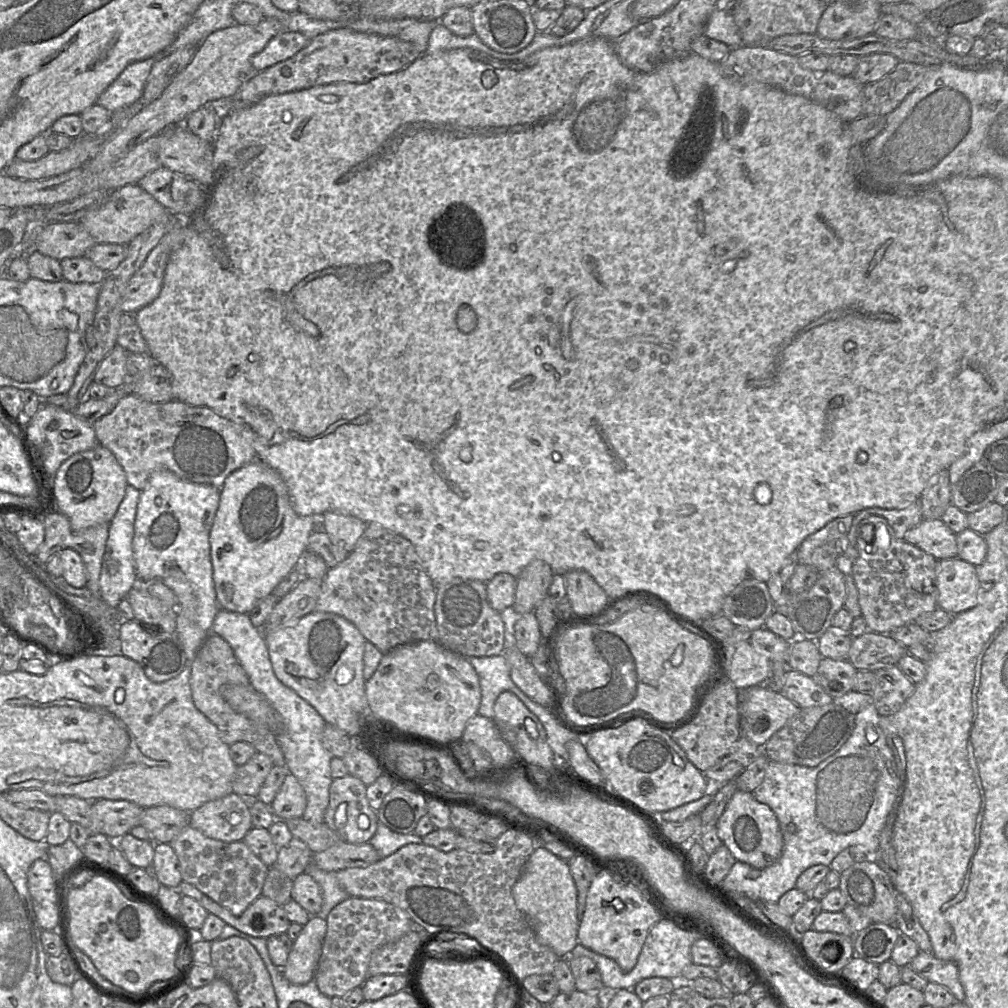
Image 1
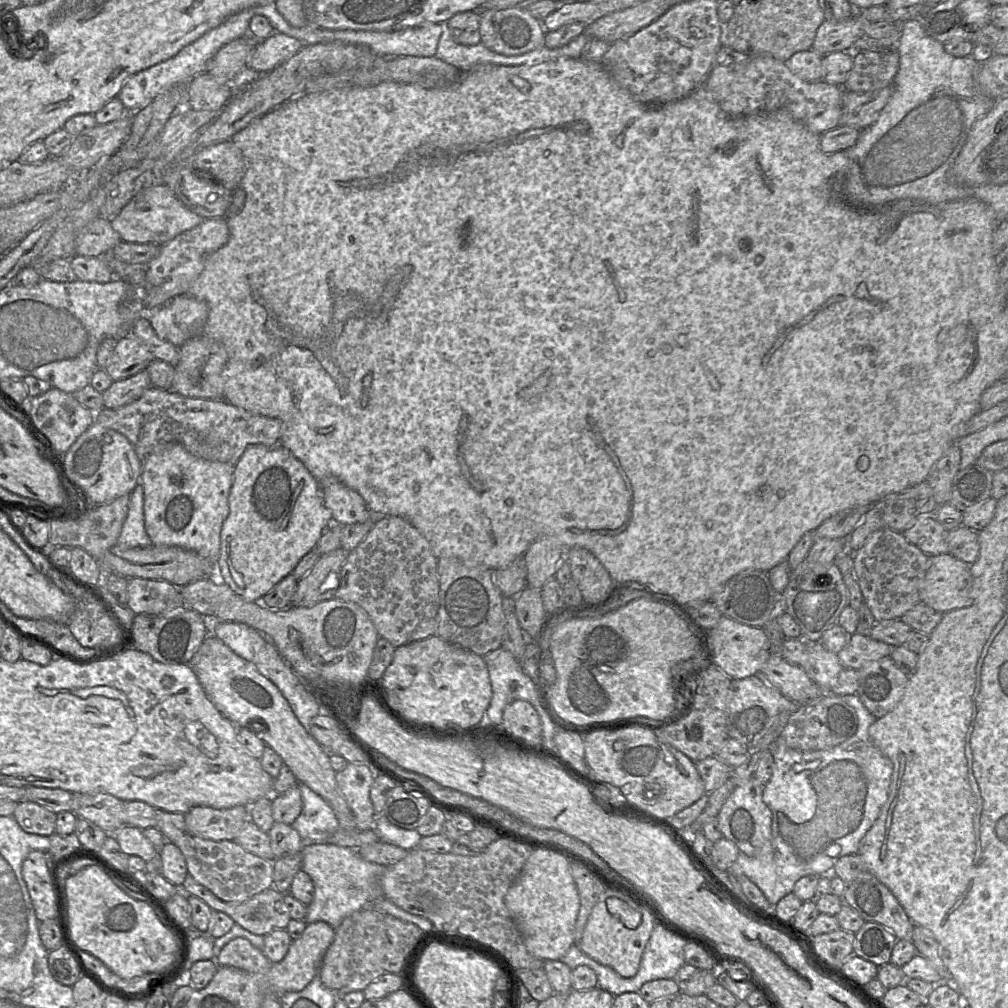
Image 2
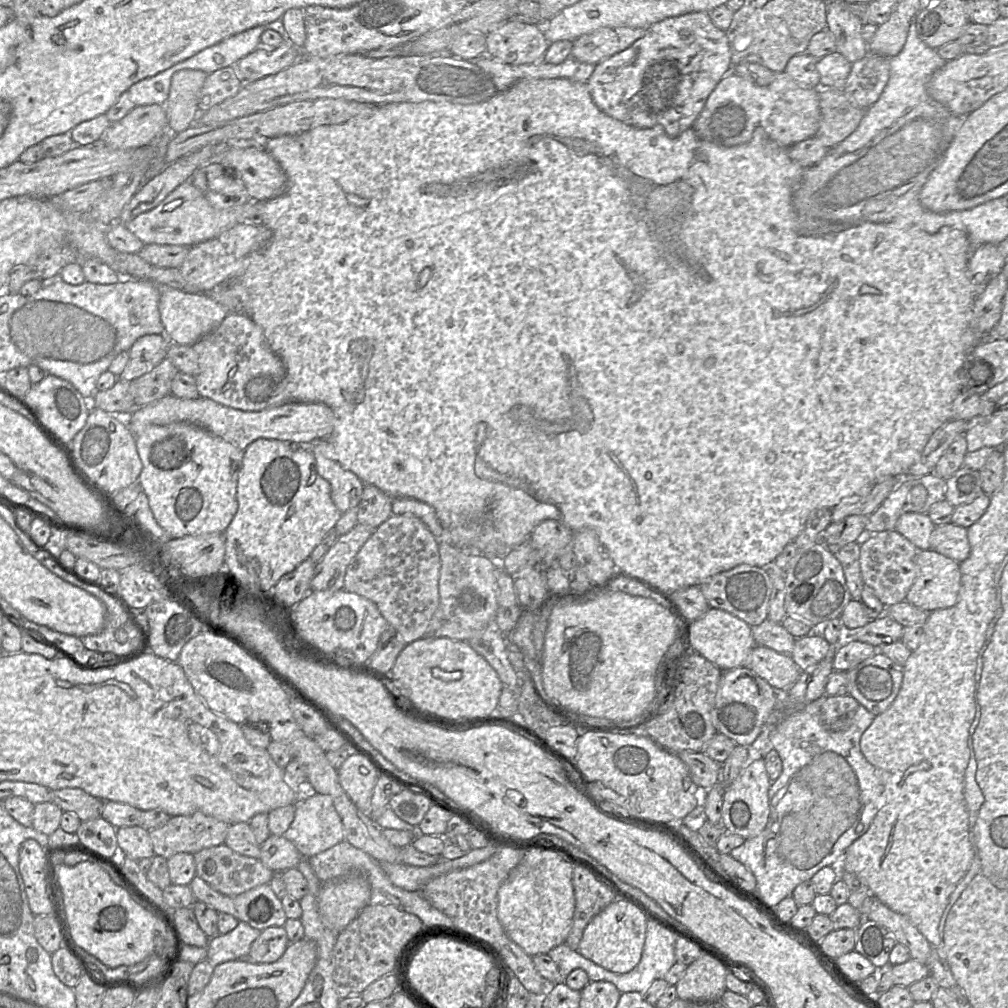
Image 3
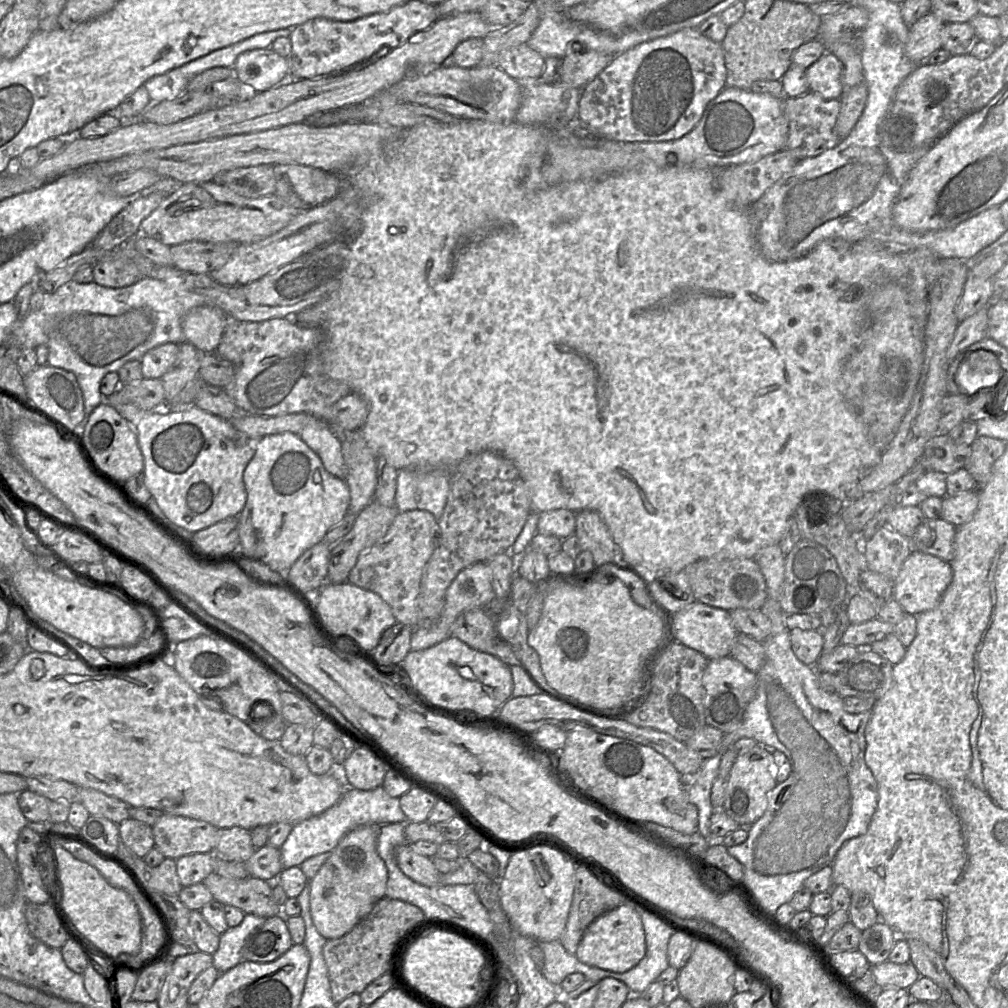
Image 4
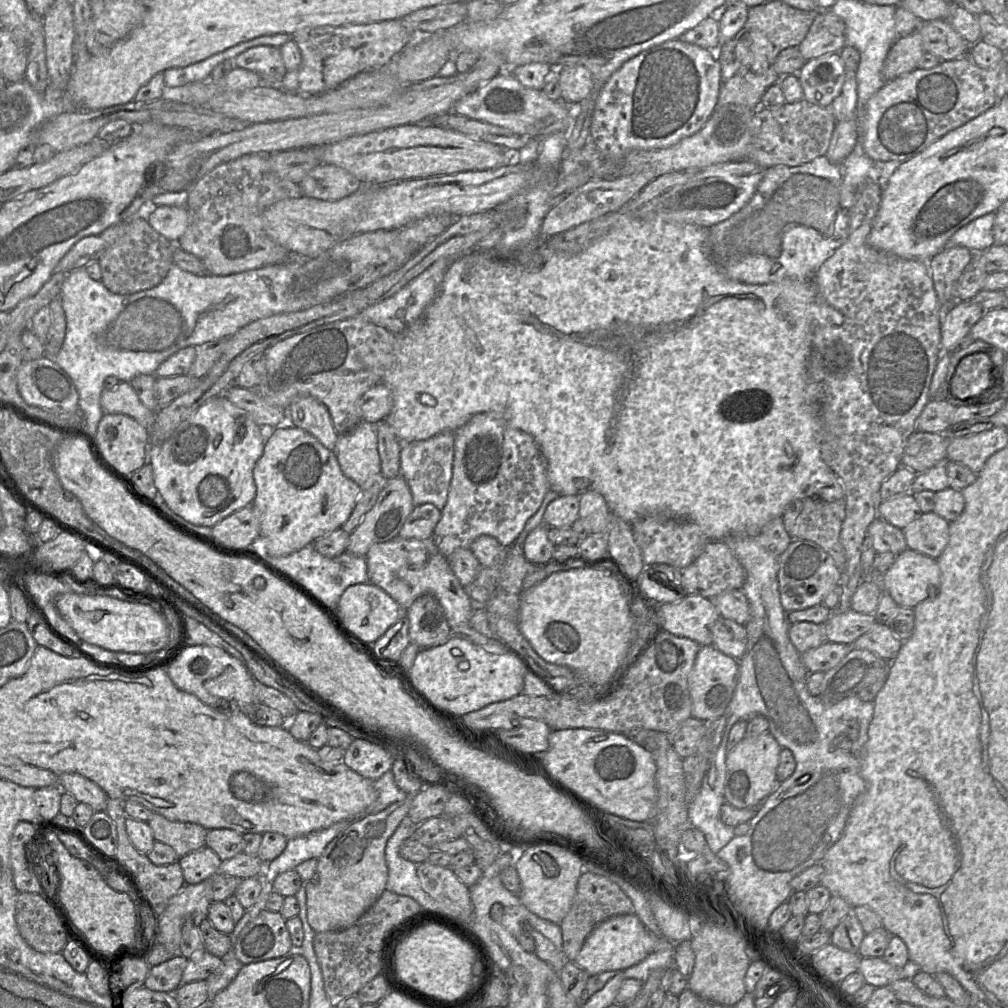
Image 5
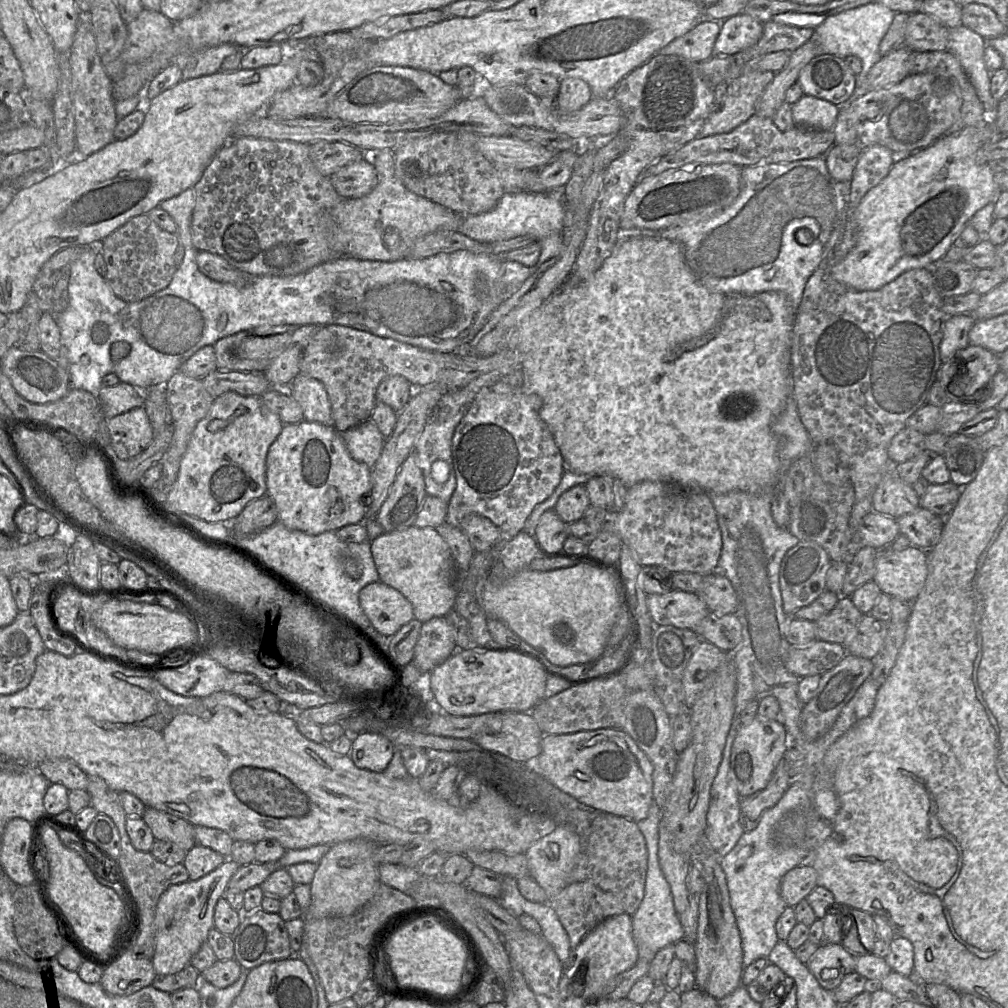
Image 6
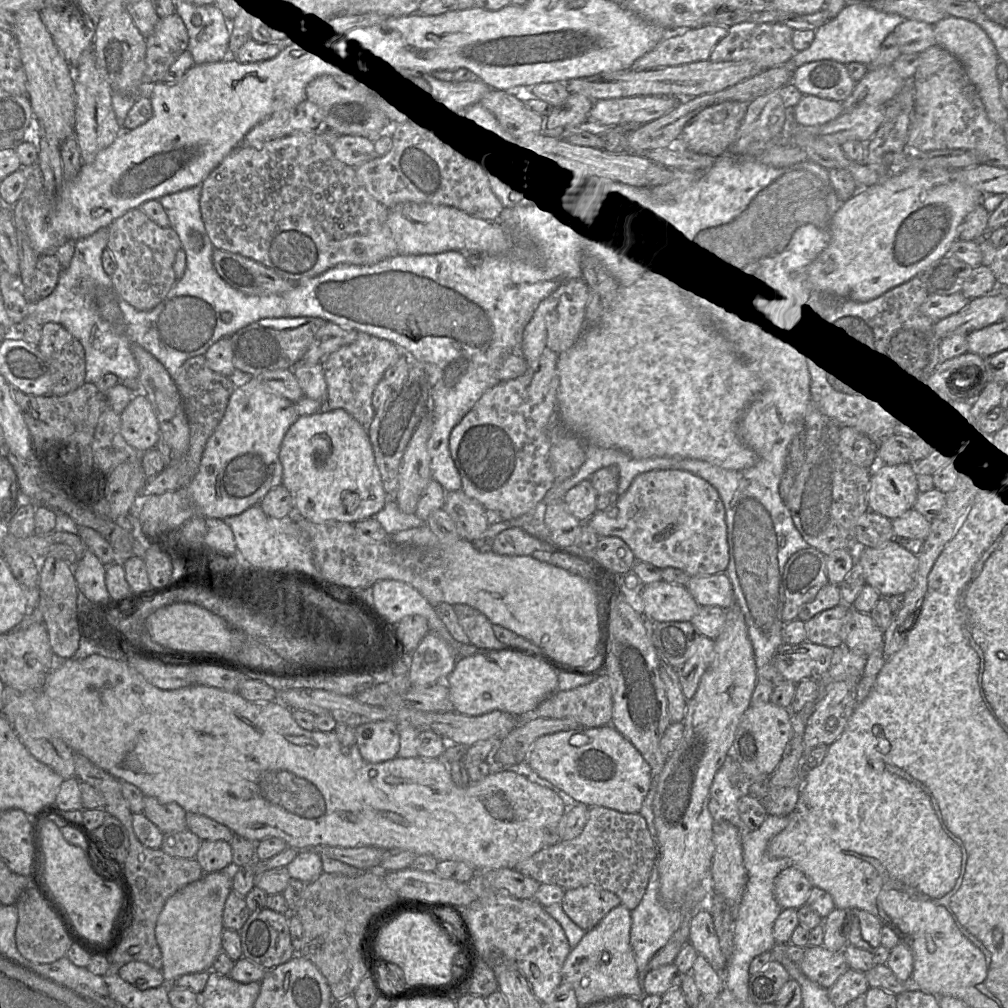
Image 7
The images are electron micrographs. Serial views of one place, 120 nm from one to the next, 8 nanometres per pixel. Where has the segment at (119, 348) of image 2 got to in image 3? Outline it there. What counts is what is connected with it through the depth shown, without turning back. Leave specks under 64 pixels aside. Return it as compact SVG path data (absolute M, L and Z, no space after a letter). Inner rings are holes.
M145 335L137 339L128 351L129 361L118 378L133 381L153 370L167 357L169 342L165 335Z

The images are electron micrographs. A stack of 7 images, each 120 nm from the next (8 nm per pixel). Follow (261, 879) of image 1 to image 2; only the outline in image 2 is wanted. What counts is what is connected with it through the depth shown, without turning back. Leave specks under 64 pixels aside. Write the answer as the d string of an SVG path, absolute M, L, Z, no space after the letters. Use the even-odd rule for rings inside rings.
M157 811L157 827L167 841L174 843L185 856L188 874L205 886L219 899L230 903L243 903L254 895L273 887L273 862L246 851L236 841L214 841L191 834L186 826L185 814Z

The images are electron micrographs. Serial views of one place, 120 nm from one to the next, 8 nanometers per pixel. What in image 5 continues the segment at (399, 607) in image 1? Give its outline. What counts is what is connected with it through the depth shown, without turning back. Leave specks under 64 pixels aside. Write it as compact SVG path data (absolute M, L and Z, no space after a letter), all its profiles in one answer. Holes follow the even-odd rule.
M431 503L415 506L397 537L420 540L432 538L434 529L441 518L441 513L442 512Z

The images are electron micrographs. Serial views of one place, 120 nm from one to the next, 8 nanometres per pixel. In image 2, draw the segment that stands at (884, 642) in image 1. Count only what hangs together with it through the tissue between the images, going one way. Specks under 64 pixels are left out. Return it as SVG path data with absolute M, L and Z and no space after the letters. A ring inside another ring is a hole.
M852 634L847 645L837 653L843 668L858 670L866 663L890 657L894 647L870 638L866 634Z

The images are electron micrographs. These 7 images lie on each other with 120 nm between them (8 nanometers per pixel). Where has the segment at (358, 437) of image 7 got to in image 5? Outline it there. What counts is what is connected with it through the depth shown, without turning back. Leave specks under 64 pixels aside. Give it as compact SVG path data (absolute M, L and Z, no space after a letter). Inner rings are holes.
M290 423L275 427L254 465L253 479L256 495L251 506L258 512L259 547L268 557L287 556L341 528L363 491L343 474L334 451Z

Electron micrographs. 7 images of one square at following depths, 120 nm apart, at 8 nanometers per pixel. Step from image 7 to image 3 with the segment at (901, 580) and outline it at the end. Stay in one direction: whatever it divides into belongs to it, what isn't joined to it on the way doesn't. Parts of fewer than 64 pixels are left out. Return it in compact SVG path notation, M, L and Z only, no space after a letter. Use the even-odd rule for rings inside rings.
M919 550L918 575L905 601L932 612L956 605L961 588L961 572L955 560L934 550Z

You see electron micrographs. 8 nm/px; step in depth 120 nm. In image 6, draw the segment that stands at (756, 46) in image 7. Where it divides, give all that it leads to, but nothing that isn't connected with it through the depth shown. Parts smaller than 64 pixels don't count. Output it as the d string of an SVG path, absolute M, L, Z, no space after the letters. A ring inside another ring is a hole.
M741 12L720 22L712 56L729 56L755 45L763 34L763 23Z

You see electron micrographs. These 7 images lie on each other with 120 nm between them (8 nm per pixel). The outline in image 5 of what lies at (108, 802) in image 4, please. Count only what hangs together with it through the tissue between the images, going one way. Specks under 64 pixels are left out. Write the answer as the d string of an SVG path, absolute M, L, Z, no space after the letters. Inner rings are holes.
M77 773L58 775L58 786L63 793L69 793L79 803L90 806L95 812L105 811L108 795L96 783Z

